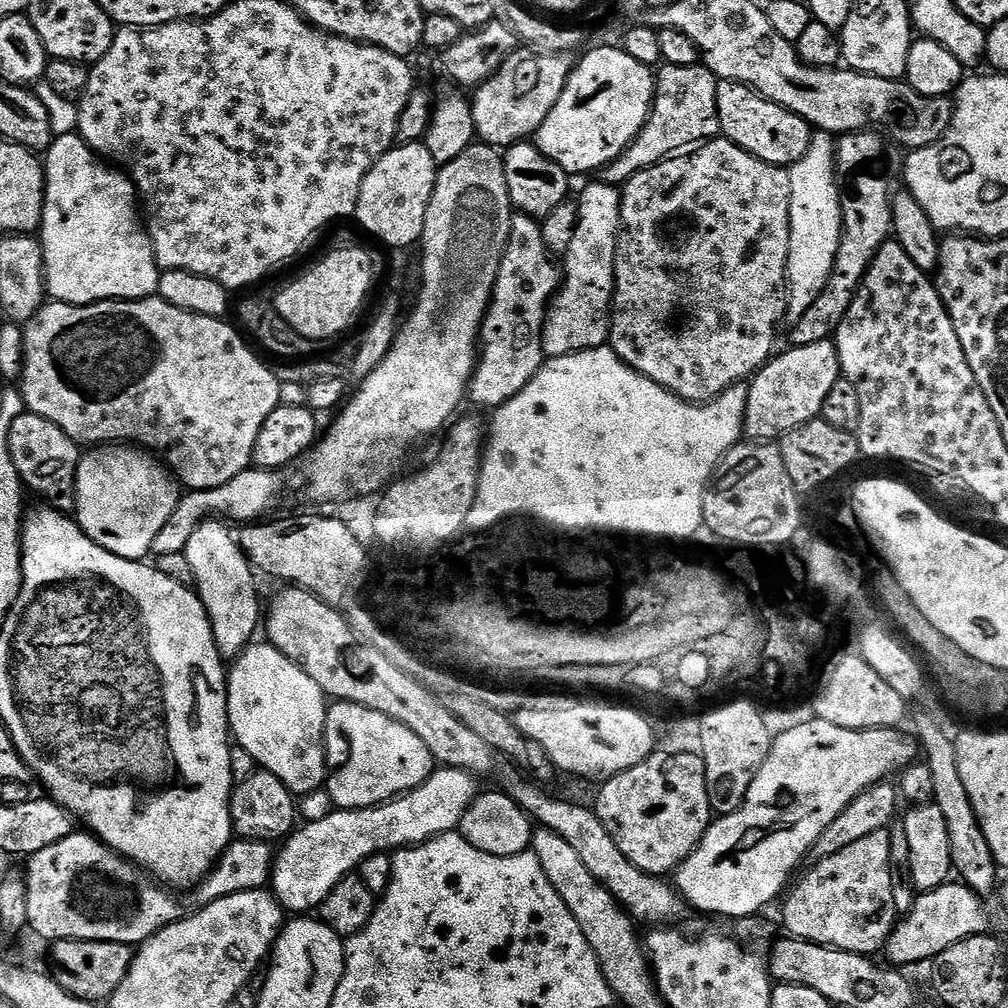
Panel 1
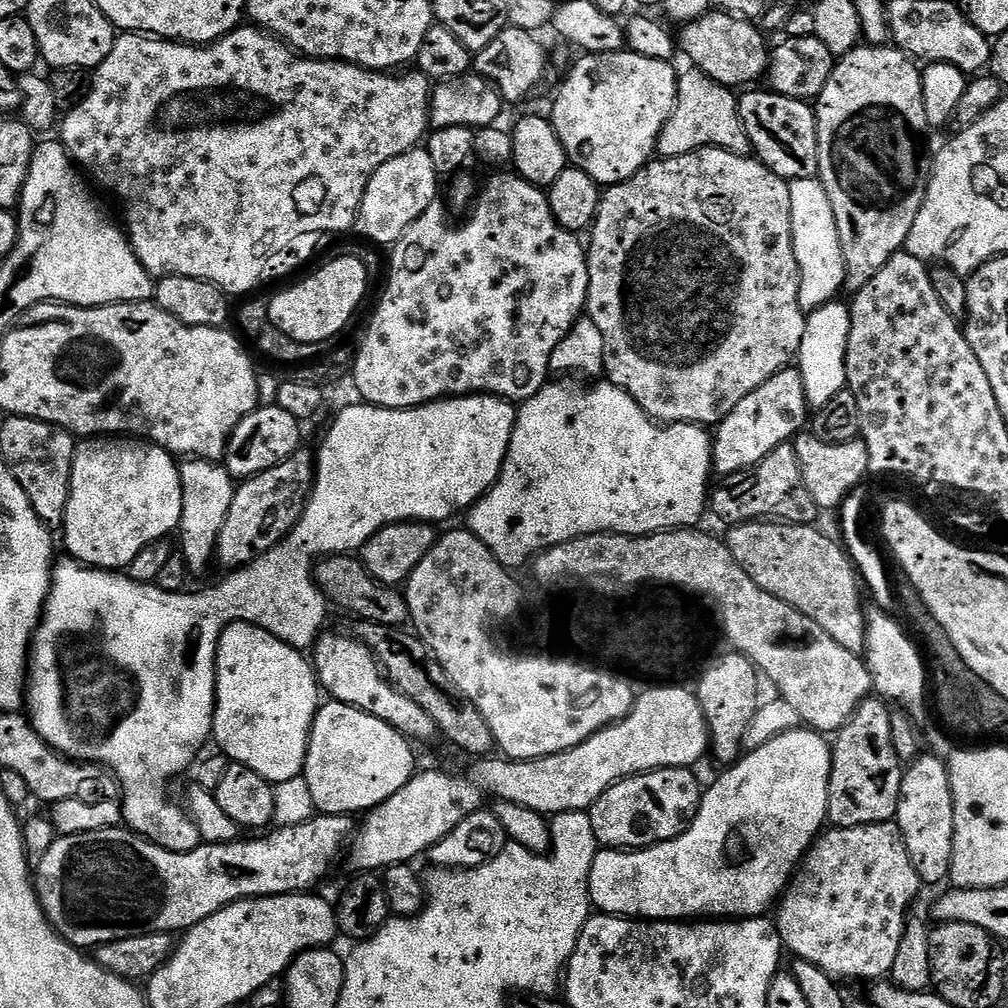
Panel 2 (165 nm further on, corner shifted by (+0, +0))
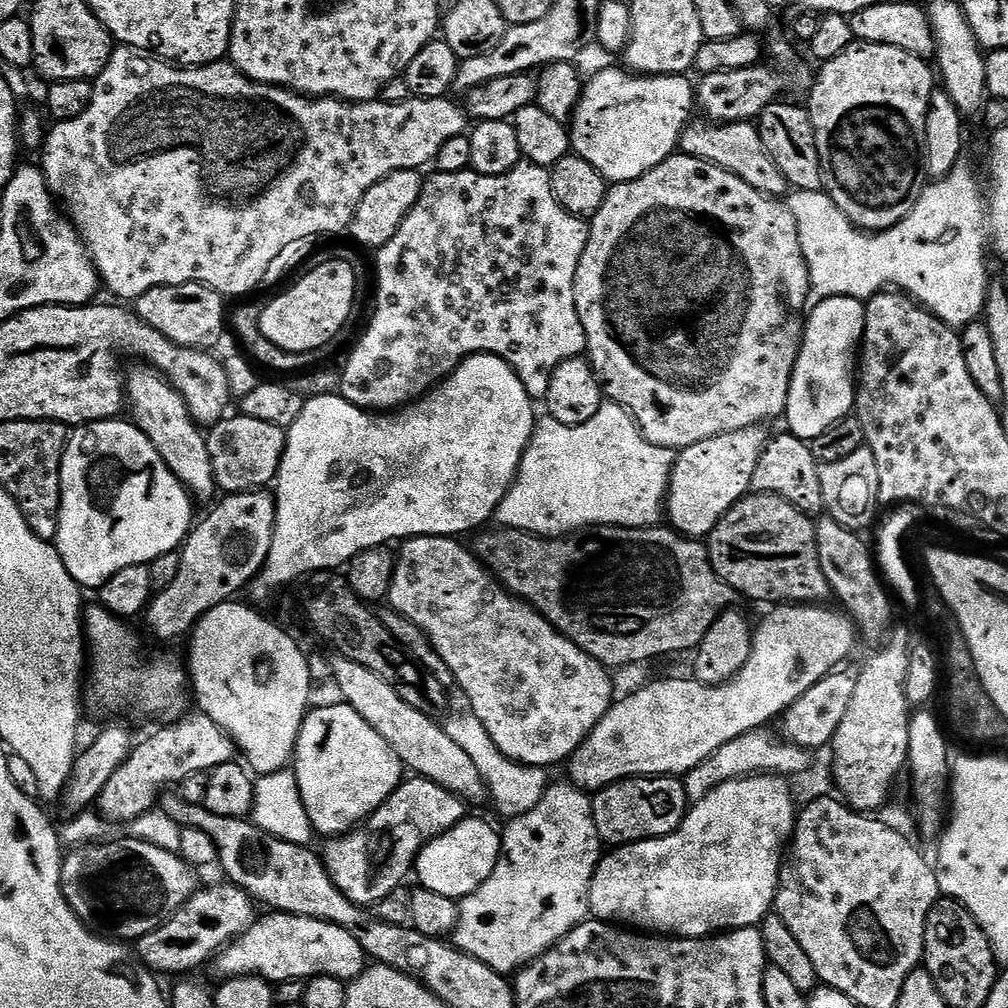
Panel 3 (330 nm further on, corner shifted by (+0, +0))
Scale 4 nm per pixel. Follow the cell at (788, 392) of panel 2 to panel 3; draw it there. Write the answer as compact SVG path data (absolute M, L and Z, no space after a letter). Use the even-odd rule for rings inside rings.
M764 426L736 430L679 449L666 497L666 520L672 531L689 538L707 538L712 535L718 521L752 492L754 469L770 439L768 430Z

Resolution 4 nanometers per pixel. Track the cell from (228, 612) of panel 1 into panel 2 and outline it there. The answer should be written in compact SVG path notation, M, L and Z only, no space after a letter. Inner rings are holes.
M188 458L179 465L179 470L182 485L182 518L178 529L178 552L187 562L189 573L196 574L206 571L208 563L213 563L218 534L222 534L222 522L226 522L226 514L230 514L230 502L234 502L238 484L220 462Z

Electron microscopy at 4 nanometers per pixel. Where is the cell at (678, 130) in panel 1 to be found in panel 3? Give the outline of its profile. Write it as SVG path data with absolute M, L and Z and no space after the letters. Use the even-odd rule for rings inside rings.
M745 122L742 124L704 124L689 123L680 135L679 151L685 156L693 156L699 160L705 160L711 164L717 164L735 176L740 176L746 186L754 186L763 196L784 198L789 195L790 185L788 179L778 170L774 158L762 146L760 129L755 123Z

